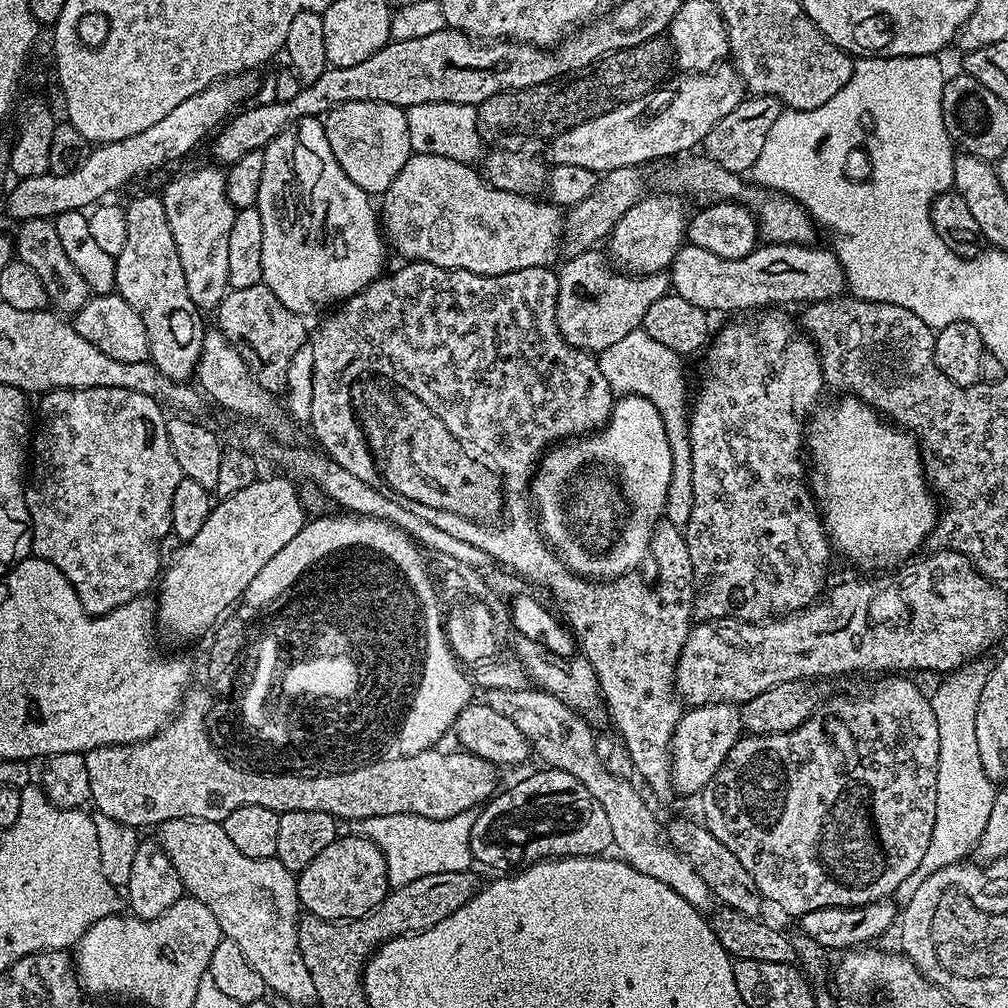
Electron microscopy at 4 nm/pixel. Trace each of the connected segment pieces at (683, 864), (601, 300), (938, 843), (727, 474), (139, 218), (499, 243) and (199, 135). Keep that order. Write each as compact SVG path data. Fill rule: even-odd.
M532 686L522 688L490 688L483 693L483 703L489 704L498 714L510 718L522 734L526 734L531 751L544 759L543 763L550 768L557 768L566 774L574 774L598 798L598 806L606 810L606 818L610 821L612 843L619 859L625 864L647 874L649 878L658 878L658 882L666 882L670 890L682 894L690 906L701 910L713 907L714 897L710 886L702 882L698 870L690 866L688 858L668 843L662 824L656 821L652 808L640 797L632 780L614 778L606 766L602 766L602 758L598 758L596 749L597 733L581 713L575 712L570 706L563 704L554 694L541 692Z
M600 250L568 256L565 261L558 268L560 285L556 321L562 338L583 352L599 354L614 346L614 342L626 338L626 334L637 331L644 323L646 310L650 310L658 298L669 295L670 292L670 280L664 272L630 276L613 267L609 257Z
M970 662L949 673L929 697L931 710L938 727L938 775L935 798L934 832L926 846L921 865L898 886L894 898L901 905L908 904L914 893L931 874L948 865L961 863L976 846L990 817L996 796L996 786L982 769L978 753L977 708L985 689L989 669L978 662Z
M769 306L749 311L739 318L732 318L720 333L711 337L707 345L708 357L704 360L704 377L700 380L700 393L695 393L690 404L688 417L688 441L690 442L690 462L692 463L692 482L694 498L690 518L682 531L684 541L690 550L692 567L692 587L694 595L692 606L697 621L705 620L748 620L751 624L763 624L766 620L775 620L789 612L800 612L821 599L825 591L824 579L828 576L828 552L830 541L824 524L818 513L814 497L806 479L806 460L802 453L806 448L806 421L817 407L816 399L820 391L826 388L824 371L820 365L820 354L815 344L808 339L799 323L787 316L780 306Z
M159 195L136 196L124 208L126 214L126 246L116 256L115 291L138 310L142 326L146 326L146 338L150 342L148 360L166 378L188 382L196 375L200 343L206 331L201 309L194 306L190 290L186 290L186 274L182 274L182 262L178 262L178 246L174 246L174 234L170 222L166 222L166 206Z
M412 154L397 177L390 182L389 188L382 193L382 200L383 229L391 247L393 244L404 255L405 261L421 260L443 268L470 270L474 274L497 276L514 270L526 270L530 266L543 268L551 265L556 251L559 248L561 251L562 237L566 232L565 213L555 204L542 204L532 196L498 190L473 165L463 164L454 158L442 158L438 154Z
M250 71L216 80L198 94L186 98L149 129L118 142L97 145L85 155L83 163L76 165L71 172L21 177L8 196L9 214L16 222L23 222L34 218L52 220L62 213L86 210L134 178L184 157L257 92L256 75L255 71Z

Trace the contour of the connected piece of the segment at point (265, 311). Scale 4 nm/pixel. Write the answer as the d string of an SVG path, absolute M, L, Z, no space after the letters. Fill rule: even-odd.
M263 284L233 288L224 296L220 307L215 309L215 323L226 334L230 346L242 354L246 366L258 378L267 392L280 394L285 391L289 360L298 353L298 348L309 339L309 329L304 329L305 317L278 302L278 294Z

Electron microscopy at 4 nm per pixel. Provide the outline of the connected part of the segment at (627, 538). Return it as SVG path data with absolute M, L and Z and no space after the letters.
M620 396L612 405L612 417L603 428L588 433L587 436L575 437L574 442L560 442L548 449L538 461L538 467L531 477L531 485L534 487L534 504L544 508L544 528L548 532L576 532L576 548L572 548L566 556L567 563L574 566L577 573L591 582L609 582L619 580L625 574L635 573L635 568L650 556L650 537L654 534L657 524L661 523L664 516L664 507L668 497L670 486L670 474L672 473L672 455L670 454L670 442L666 438L666 426L658 414L658 410L649 400L641 396Z

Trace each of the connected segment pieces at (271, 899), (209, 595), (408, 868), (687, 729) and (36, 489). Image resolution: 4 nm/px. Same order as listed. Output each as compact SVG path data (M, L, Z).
M180 816L159 825L158 832L158 842L170 862L174 862L185 893L210 906L214 918L218 918L223 939L234 942L246 954L246 962L258 970L265 989L277 992L279 999L289 1000L293 1006L315 1005L314 981L298 950L296 926L302 909L293 872L286 870L275 856L246 858L230 843L223 823L214 820Z
M268 476L258 478L246 490L238 490L238 494L217 499L212 506L210 518L194 538L187 540L185 550L180 561L174 562L174 566L163 569L158 580L160 588L160 600L155 601L156 618L161 629L164 628L176 640L193 640L200 638L200 630L212 626L216 612L235 605L243 591L254 582L258 570L302 530L306 522L304 504L300 501L297 485L292 485L287 480L289 477Z
M472 812L454 814L454 818L431 820L414 814L382 814L374 818L355 821L355 835L364 836L386 858L388 883L392 888L401 888L426 874L450 874L466 872L473 867L470 846L470 830L476 821Z
M707 704L701 708L689 707L681 715L678 726L674 730L672 739L672 782L675 791L693 792L699 794L704 791L704 787L714 778L718 766L730 754L732 747L742 738L742 725L740 722L740 710L735 704Z
M55 388L52 392L45 392L39 397L40 400L40 420L35 421L34 435L30 441L30 479L26 484L24 501L28 507L28 517L32 523L32 550L31 555L38 560L45 560L54 566L58 566L58 570L62 570L62 574L66 574L66 582L70 582L70 586L74 586L74 594L78 594L78 602L82 602L82 606L91 616L101 616L102 614L110 614L110 610L118 610L118 606L126 606L126 602L130 602L134 598L145 595L149 591L148 587L157 583L158 577L161 575L162 569L159 560L159 547L162 538L168 532L172 531L172 519L170 518L170 502L174 502L174 490L178 487L178 482L182 478L180 475L180 467L178 466L178 458L174 458L174 450L170 446L170 434L168 433L169 417L164 416L161 401L150 398L146 394L138 394L138 390L122 390L121 388Z

